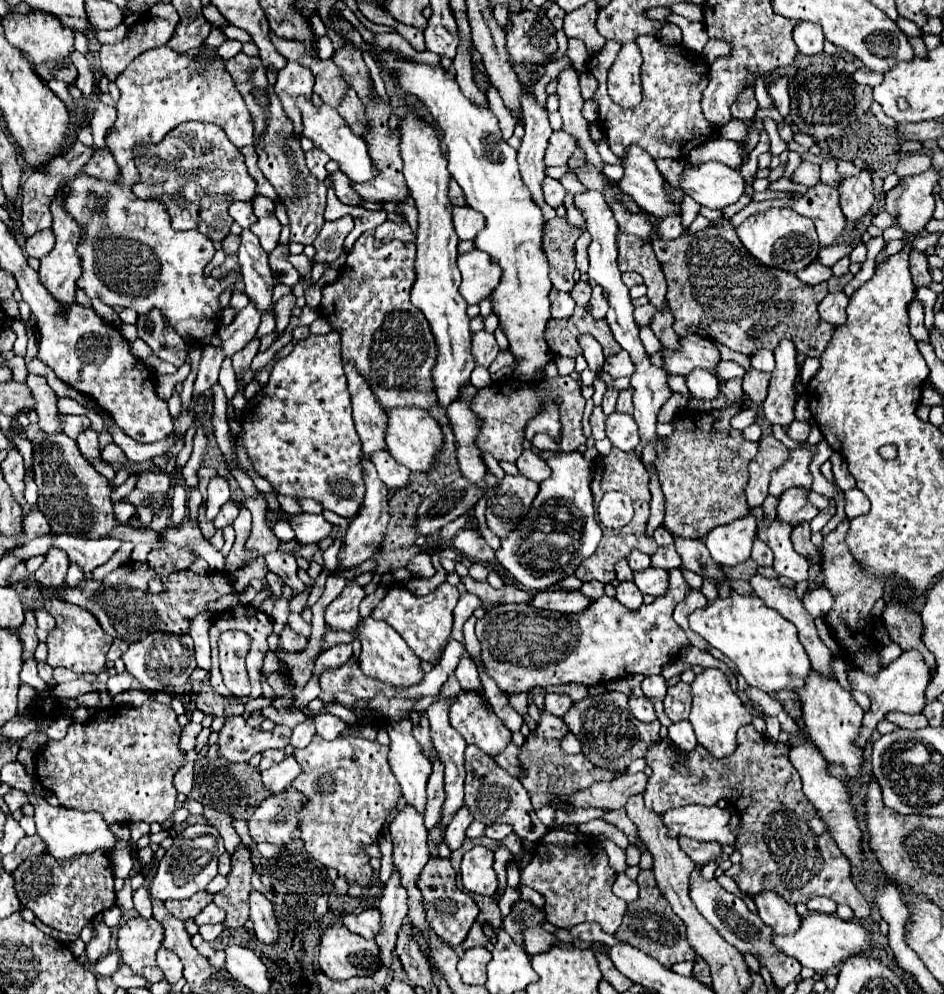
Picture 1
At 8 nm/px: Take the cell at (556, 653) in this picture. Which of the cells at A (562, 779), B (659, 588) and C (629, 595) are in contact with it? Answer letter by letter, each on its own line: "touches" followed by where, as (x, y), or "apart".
A: apart
B: touches (667, 586)
C: touches (627, 607)

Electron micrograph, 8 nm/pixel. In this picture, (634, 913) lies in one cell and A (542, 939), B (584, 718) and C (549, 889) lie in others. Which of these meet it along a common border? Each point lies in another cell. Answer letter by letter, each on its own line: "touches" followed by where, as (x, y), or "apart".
A: apart
B: apart
C: touches (622, 919)

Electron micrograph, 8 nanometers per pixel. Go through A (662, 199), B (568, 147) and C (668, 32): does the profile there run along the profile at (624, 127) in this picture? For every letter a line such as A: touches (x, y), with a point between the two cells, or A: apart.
A: touches (641, 149)
B: apart
C: touches (667, 43)

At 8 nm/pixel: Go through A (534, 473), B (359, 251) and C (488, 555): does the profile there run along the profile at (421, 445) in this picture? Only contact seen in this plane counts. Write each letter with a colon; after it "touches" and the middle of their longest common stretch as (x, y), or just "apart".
A: apart
B: touches (407, 406)
C: apart

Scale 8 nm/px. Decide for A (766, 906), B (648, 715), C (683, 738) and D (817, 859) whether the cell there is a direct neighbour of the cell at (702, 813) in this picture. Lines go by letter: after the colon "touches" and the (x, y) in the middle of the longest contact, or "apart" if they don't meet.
A: apart
B: apart
C: apart
D: touches (688, 805)

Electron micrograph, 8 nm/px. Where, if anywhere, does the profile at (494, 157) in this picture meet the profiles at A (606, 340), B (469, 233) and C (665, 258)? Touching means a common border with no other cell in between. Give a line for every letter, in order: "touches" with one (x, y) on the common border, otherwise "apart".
A: touches (545, 339)
B: touches (481, 215)
C: apart

